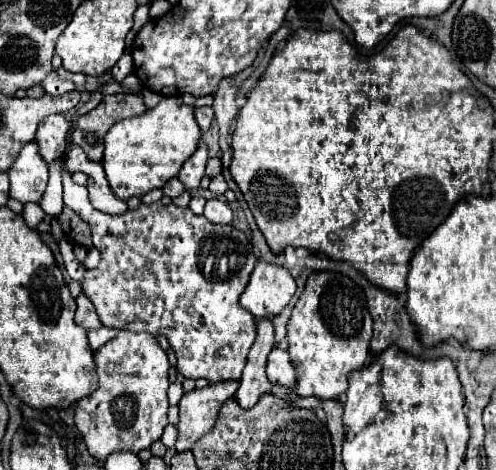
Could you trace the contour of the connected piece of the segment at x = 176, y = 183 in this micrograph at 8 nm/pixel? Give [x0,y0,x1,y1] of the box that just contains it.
[162,178,184,198]

